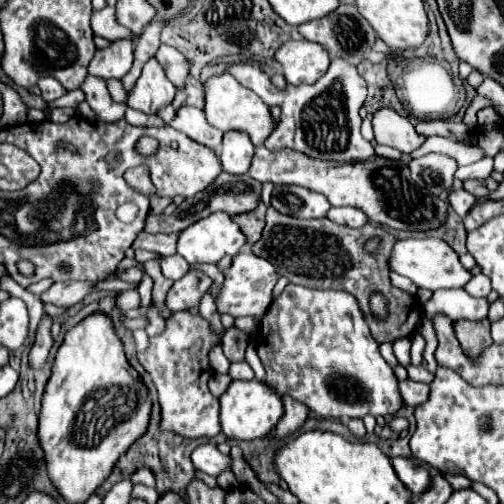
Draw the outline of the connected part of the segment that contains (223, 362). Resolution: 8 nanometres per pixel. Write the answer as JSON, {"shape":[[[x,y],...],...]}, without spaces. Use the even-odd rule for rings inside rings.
{"shape":[[[215,346],[213,352],[211,352],[211,368],[213,368],[215,372],[219,372],[219,374],[227,374],[227,372],[229,372],[229,364],[231,364],[231,362],[225,358],[221,346]]]}

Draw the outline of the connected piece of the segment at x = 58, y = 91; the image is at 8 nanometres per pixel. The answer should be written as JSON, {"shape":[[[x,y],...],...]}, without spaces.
{"shape":[[[51,76],[41,78],[41,80],[37,82],[37,86],[41,88],[41,98],[43,98],[45,102],[57,100],[57,98],[61,98],[63,94],[67,94],[67,90],[65,90],[55,78],[51,78]]]}

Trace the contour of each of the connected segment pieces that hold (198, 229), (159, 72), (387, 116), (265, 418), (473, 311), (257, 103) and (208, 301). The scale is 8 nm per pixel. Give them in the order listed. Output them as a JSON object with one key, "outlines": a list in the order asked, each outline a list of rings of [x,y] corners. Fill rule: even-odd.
{"outlines":[[[[225,212],[209,214],[179,234],[177,252],[189,264],[217,264],[223,256],[235,256],[245,244],[239,226]]],[[[149,58],[149,62],[143,66],[141,78],[137,80],[127,106],[147,112],[147,114],[157,114],[159,108],[167,106],[175,96],[175,88],[171,80],[165,76],[163,66],[155,60]]],[[[381,108],[373,114],[373,132],[377,144],[397,148],[405,154],[411,154],[425,142],[425,138],[415,132],[413,124],[393,108]]],[[[233,380],[221,400],[221,430],[231,440],[255,440],[269,434],[283,416],[281,396],[261,380]]],[[[463,288],[457,290],[437,290],[433,296],[423,304],[423,314],[433,318],[435,314],[443,314],[457,320],[481,320],[487,318],[489,302],[485,298],[473,298]]],[[[215,74],[215,76],[211,76],[203,84],[203,100],[205,100],[203,112],[205,112],[205,118],[207,118],[207,122],[211,126],[219,128],[221,132],[229,132],[229,130],[247,132],[255,146],[261,146],[265,142],[265,138],[269,136],[269,132],[275,128],[275,120],[271,118],[269,106],[263,104],[263,100],[255,92],[251,92],[245,86],[241,86],[229,74]]],[[[207,290],[207,292],[203,294],[201,304],[199,304],[199,312],[201,312],[203,316],[207,316],[209,322],[213,322],[213,328],[215,328],[217,332],[225,332],[223,326],[221,326],[219,312],[217,312],[217,308],[215,308],[215,302],[213,302],[213,296],[211,296],[211,290]]]]}

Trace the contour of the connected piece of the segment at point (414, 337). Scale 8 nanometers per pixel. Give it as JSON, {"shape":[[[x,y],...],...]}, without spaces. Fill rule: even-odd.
{"shape":[[[419,332],[411,334],[411,366],[421,366],[423,362],[423,348],[425,348],[425,340]]]}

